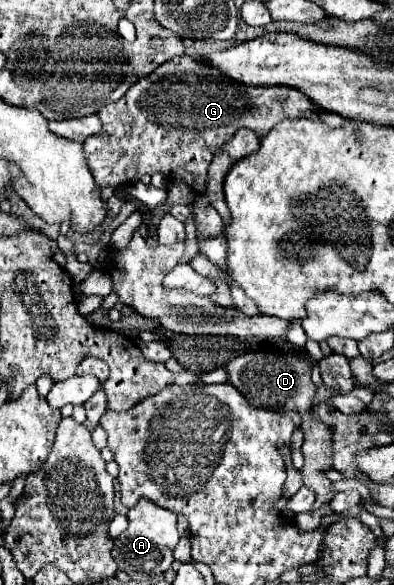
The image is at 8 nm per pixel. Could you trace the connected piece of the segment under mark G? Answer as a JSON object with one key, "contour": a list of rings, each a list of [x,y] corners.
{"contour":[[[180,55],[166,65],[158,67],[150,77],[144,77],[138,81],[138,85],[132,85],[126,91],[126,97],[122,101],[110,103],[100,109],[98,117],[102,121],[102,131],[96,135],[90,135],[84,145],[84,157],[90,173],[94,175],[94,181],[100,189],[104,187],[122,187],[126,183],[138,181],[142,175],[154,175],[162,173],[166,181],[186,181],[196,193],[206,191],[206,171],[212,161],[214,149],[222,143],[226,143],[240,127],[256,129],[260,137],[264,137],[278,121],[286,117],[302,117],[306,111],[316,111],[308,97],[286,85],[272,85],[272,87],[252,87],[252,85],[240,85],[230,81],[228,77],[222,77],[220,73],[214,73],[214,69],[202,65],[202,57],[190,57]]]}

